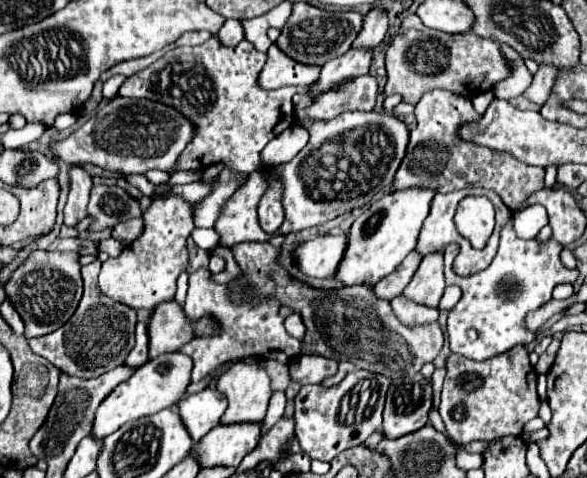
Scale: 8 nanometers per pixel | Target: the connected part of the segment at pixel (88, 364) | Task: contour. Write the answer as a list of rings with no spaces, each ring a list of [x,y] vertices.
[[[98,259],[94,263],[82,267],[84,295],[82,295],[82,301],[80,301],[76,313],[70,317],[70,321],[66,325],[52,331],[50,335],[28,339],[28,345],[34,353],[48,359],[62,373],[68,373],[68,375],[80,377],[80,379],[92,379],[114,367],[124,365],[126,355],[134,347],[136,311],[102,295],[98,289],[98,273],[100,273]]]

